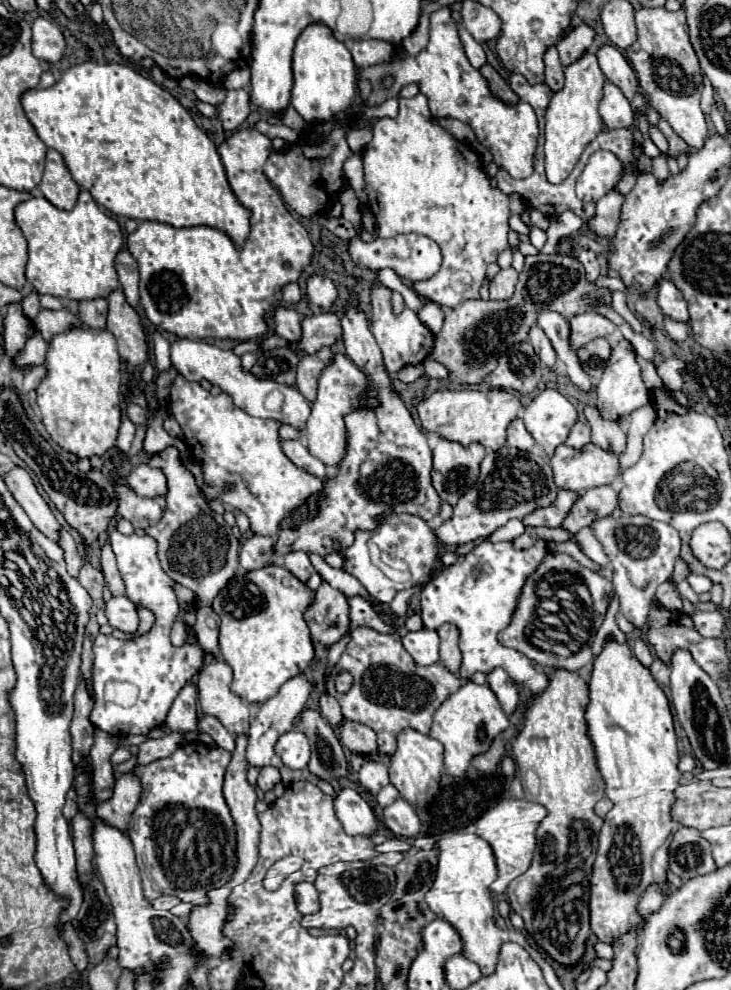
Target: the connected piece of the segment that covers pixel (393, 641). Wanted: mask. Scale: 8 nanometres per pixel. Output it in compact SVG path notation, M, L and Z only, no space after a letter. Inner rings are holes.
M357 627L351 631L347 649L343 651L333 673L329 675L325 687L327 687L327 693L339 701L345 719L357 721L375 729L379 755L369 755L367 759L387 763L389 755L395 751L397 733L411 727L427 735L429 725L433 721L433 713L437 711L437 705L441 705L445 697L455 693L461 687L461 681L457 679L457 675L449 673L449 669L445 669L445 665L441 663L419 667L401 645L401 637L397 633L381 635L371 627ZM339 671L347 671L353 675L353 685L347 693L337 693L335 689L335 677ZM397 673L403 675L401 685L393 683ZM399 689L401 689L401 695L399 695Z

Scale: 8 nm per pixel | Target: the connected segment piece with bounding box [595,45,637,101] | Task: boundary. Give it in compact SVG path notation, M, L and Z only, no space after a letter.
M601 45L595 55L597 55L599 69L603 71L603 75L609 81L613 81L625 93L625 97L631 101L637 91L637 77L633 73L631 65L627 63L627 59L623 57L623 53L613 45Z

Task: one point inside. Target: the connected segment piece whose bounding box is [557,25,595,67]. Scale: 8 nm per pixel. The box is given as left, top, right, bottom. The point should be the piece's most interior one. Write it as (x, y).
(570, 48)

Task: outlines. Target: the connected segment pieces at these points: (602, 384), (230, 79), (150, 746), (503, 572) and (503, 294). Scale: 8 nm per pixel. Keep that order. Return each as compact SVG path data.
M621 339L611 353L611 359L595 387L595 407L599 409L601 417L609 419L609 421L625 421L635 409L643 407L649 403L649 391L641 379L641 369L635 361L635 355L631 353L631 343L627 339Z
M235 69L235 71L231 71L231 73L223 79L223 85L225 85L227 89L241 89L241 87L247 87L247 85L249 85L249 79L251 79L249 69Z
M169 733L161 739L149 739L145 743L139 745L139 755L137 755L137 763L139 765L149 765L157 759L169 757L181 743L185 741L185 737L181 733Z
M483 541L465 557L459 557L453 565L445 567L427 587L421 591L421 617L425 629L439 629L443 623L453 623L461 631L461 653L463 663L459 675L471 679L473 673L489 673L495 667L501 667L513 677L513 681L531 693L543 693L549 685L547 673L529 657L515 649L507 649L497 641L497 633L505 629L517 607L521 589L533 569L541 565L549 553L545 541L537 541L531 549L517 551L511 541Z
M513 267L501 269L495 275L495 279L489 283L489 299L495 299L495 301L509 299L515 291L515 285L517 285L517 271Z

